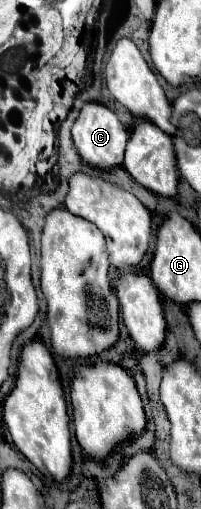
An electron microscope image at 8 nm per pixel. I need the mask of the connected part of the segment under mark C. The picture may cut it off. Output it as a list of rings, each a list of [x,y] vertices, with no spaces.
[[[93,101],[85,103],[71,133],[73,133],[75,147],[85,163],[99,167],[99,169],[111,169],[111,167],[123,163],[129,131],[125,125],[121,125],[117,115],[109,107],[105,107],[101,103],[93,103]]]

